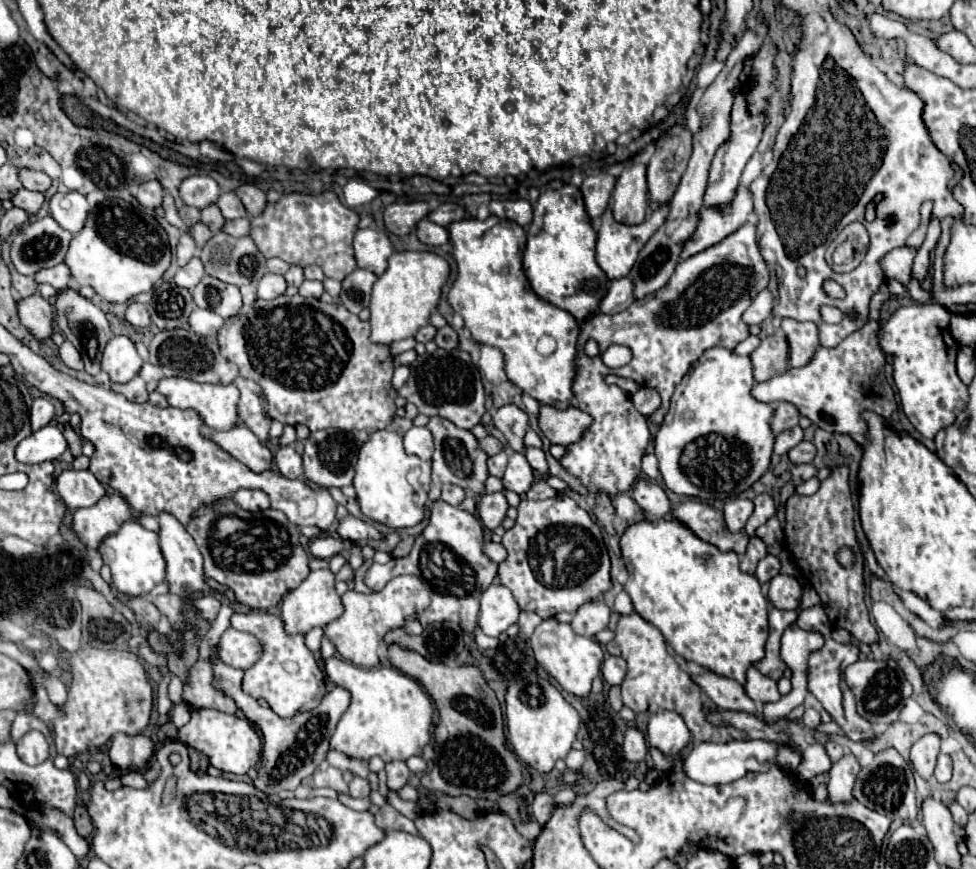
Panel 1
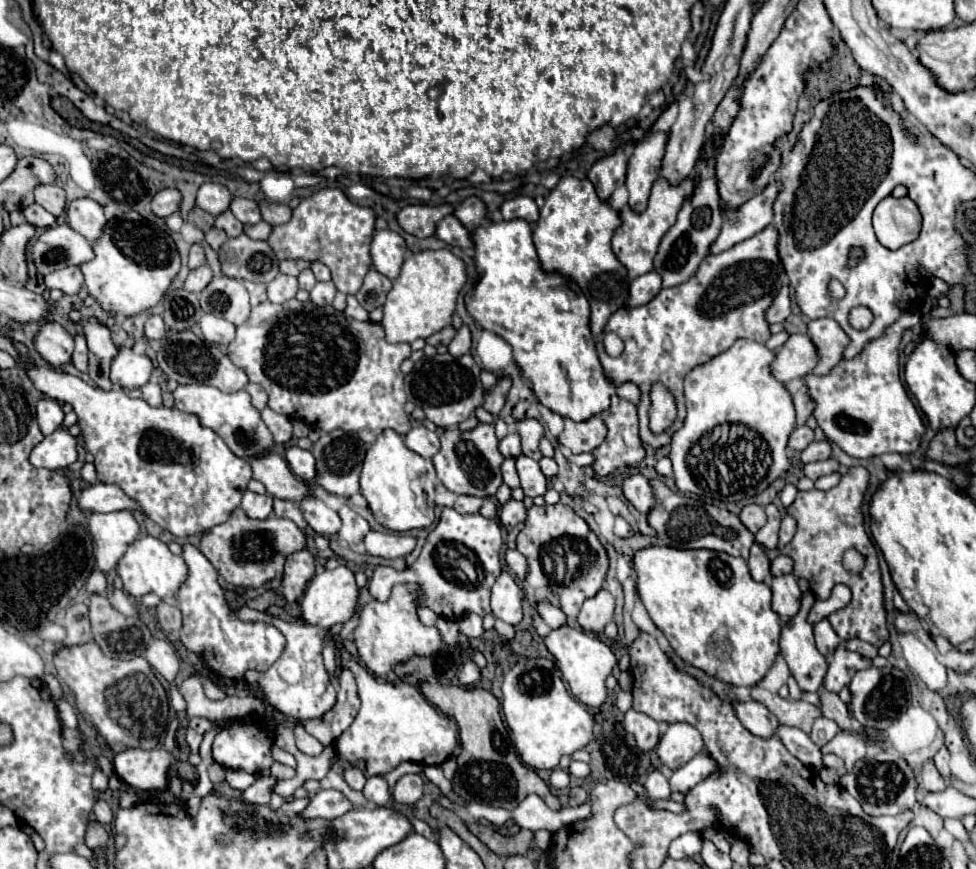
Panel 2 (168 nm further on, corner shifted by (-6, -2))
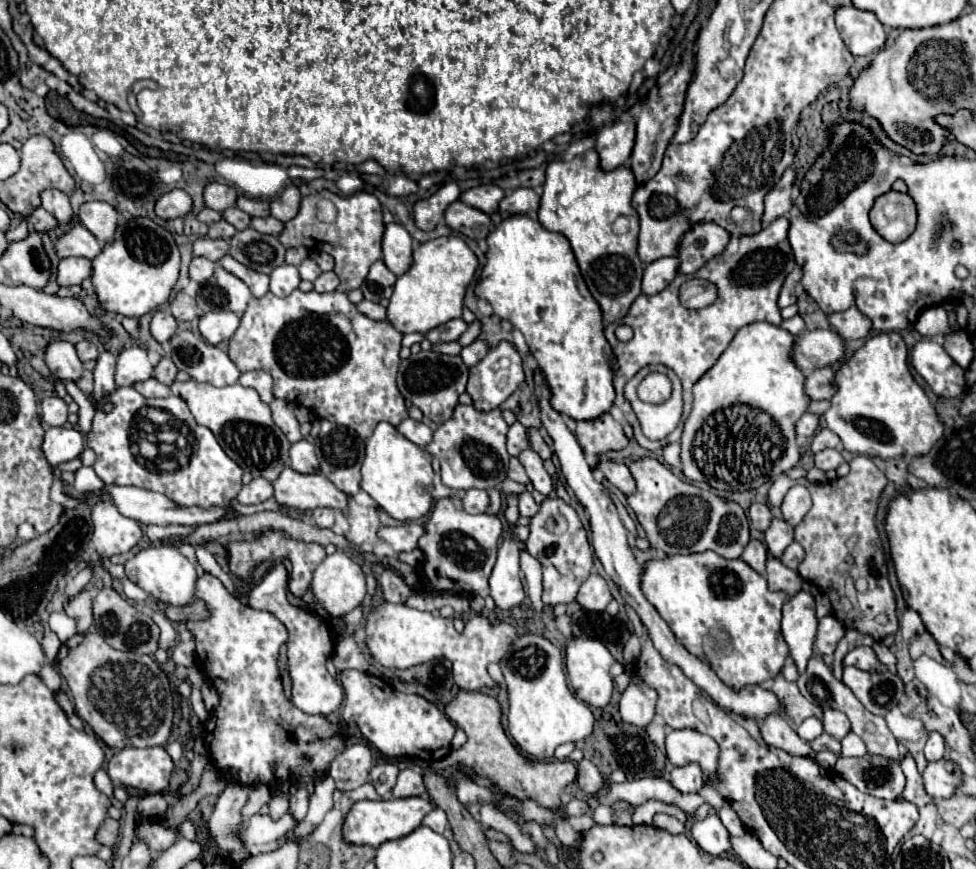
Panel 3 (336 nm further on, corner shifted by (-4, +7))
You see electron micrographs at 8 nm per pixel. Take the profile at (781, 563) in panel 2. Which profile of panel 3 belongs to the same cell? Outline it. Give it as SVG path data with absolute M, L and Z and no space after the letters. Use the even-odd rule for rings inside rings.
M793 542L793 544L785 550L785 554L783 554L781 562L783 562L787 568L797 570L797 566L799 566L799 564L801 564L801 560L803 560L803 556L805 556L803 546L801 546L801 544L797 544L797 542Z

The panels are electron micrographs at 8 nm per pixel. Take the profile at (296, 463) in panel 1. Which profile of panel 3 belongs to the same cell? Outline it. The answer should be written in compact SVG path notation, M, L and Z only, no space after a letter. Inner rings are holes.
M301 440L291 446L291 468L299 474L315 474L319 470L319 460L311 442Z

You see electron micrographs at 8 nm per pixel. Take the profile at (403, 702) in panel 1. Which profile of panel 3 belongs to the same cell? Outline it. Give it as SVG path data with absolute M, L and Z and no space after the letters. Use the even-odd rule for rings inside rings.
M343 670L339 676L345 688L343 720L357 724L361 734L387 758L413 756L423 762L437 762L451 752L451 738L455 734L453 722L437 706L415 694L403 694L367 672Z

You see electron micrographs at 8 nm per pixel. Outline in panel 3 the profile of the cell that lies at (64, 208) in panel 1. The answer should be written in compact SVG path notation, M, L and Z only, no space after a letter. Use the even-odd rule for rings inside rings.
M85 202L79 208L79 220L101 244L111 244L111 236L119 226L117 210L107 202Z

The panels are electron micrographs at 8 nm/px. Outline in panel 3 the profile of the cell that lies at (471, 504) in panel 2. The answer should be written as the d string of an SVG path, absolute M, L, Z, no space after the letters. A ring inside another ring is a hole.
M469 490L463 496L463 508L471 514L479 514L479 512L487 512L489 510L489 494L485 490Z

